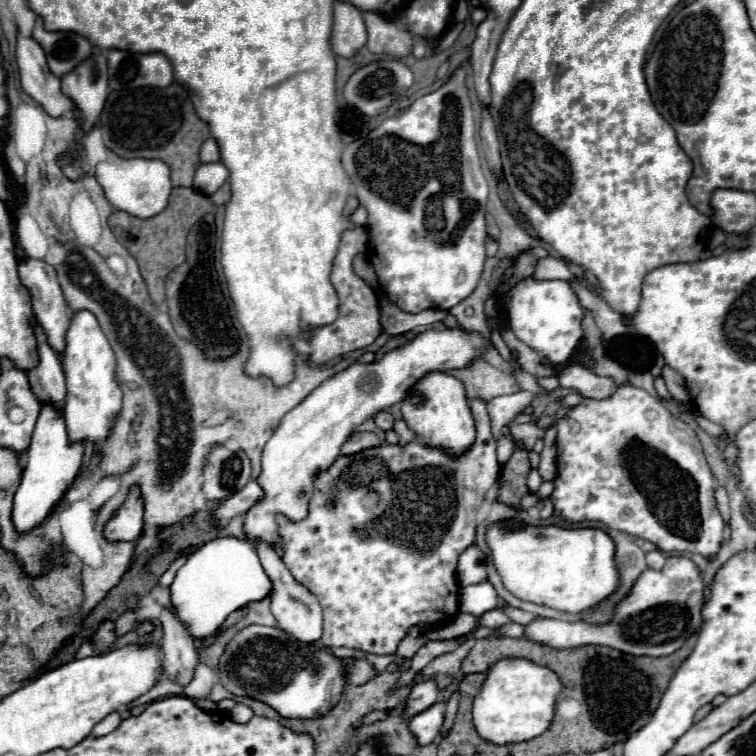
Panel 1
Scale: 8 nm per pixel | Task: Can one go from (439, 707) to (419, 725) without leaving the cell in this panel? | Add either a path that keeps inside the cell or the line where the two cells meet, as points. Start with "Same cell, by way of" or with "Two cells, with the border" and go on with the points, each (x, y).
Same cell, by way of (430, 717)

